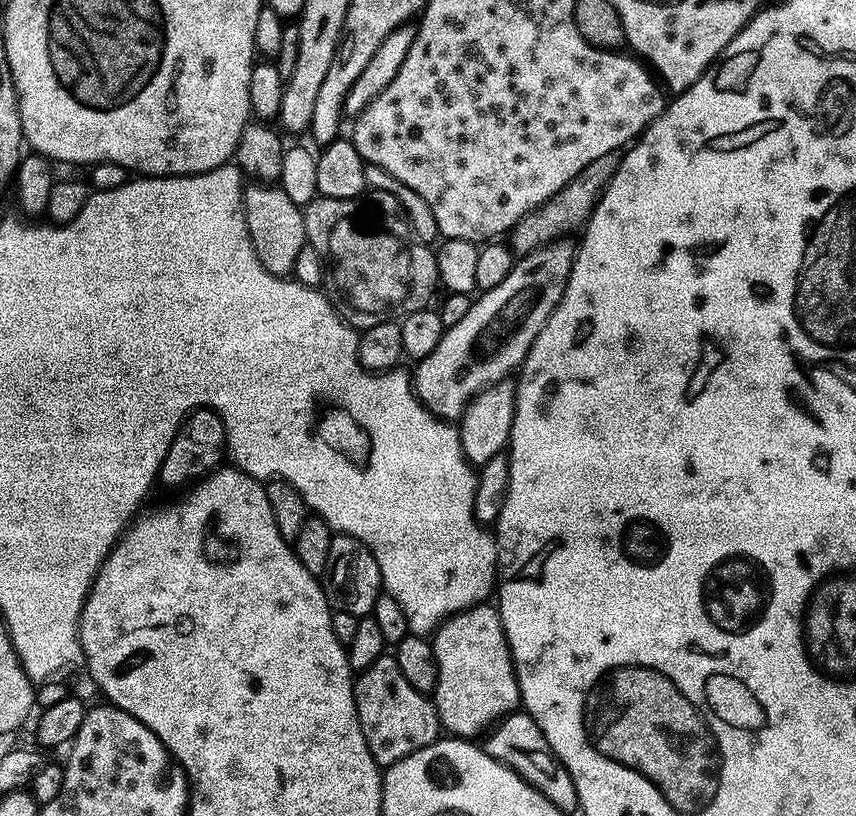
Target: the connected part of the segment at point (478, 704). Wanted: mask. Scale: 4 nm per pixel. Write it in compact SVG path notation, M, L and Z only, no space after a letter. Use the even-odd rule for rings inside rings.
M478 606L444 622L434 638L438 679L434 703L441 727L457 739L472 740L492 722L515 713L522 704L520 684L499 613Z

